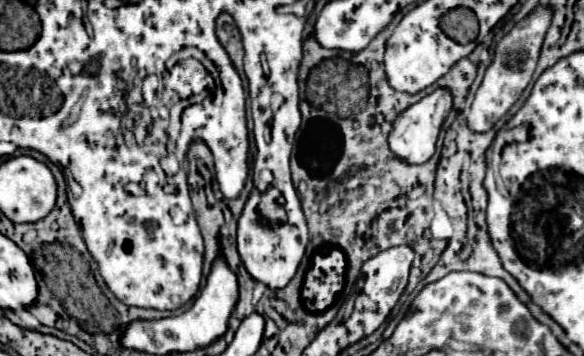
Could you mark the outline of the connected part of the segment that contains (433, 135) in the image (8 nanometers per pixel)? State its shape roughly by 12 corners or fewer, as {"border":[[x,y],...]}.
{"border":[[445,88],[399,114],[391,152],[407,164],[435,154],[451,110]]}

